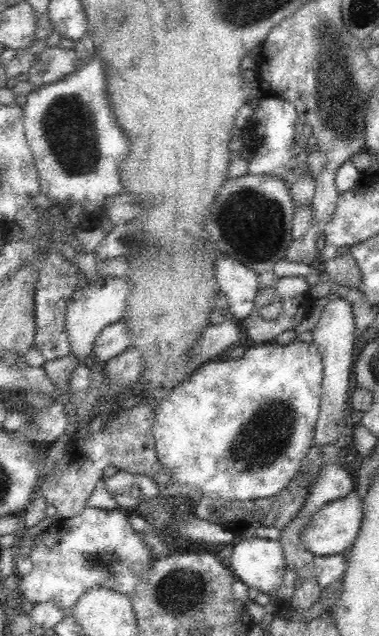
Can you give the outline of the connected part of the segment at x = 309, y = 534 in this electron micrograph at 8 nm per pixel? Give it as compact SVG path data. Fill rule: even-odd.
M352 490L346 497L329 501L310 515L306 525L300 529L300 545L318 556L342 554L354 543L360 531L362 518L362 496L356 490Z

